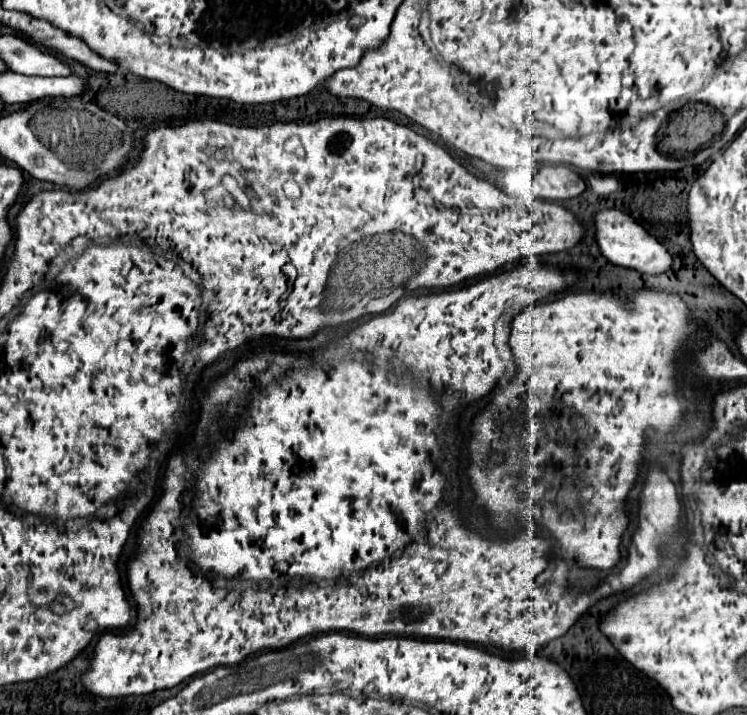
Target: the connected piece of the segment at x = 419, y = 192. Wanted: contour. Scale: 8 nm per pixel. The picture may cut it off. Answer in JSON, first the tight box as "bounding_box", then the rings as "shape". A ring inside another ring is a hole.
{"bounding_box":[414,174,434,205],"shape":[[[420,174],[414,177],[414,195],[416,195],[416,201],[418,201],[418,203],[422,203],[422,205],[434,205],[432,197],[420,187]]]}

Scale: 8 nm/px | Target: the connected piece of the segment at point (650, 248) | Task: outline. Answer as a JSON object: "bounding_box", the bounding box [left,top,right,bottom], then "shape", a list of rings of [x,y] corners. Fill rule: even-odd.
{"bounding_box":[594,209,672,275],"shape":[[[604,209],[594,215],[596,225],[596,241],[600,245],[602,255],[614,263],[628,269],[636,269],[646,275],[662,275],[672,265],[672,255],[664,245],[660,245],[642,225],[638,225],[630,215],[616,211],[616,209]]]}

